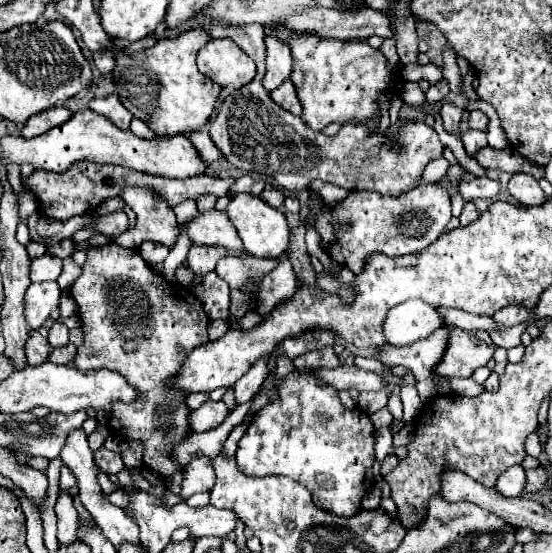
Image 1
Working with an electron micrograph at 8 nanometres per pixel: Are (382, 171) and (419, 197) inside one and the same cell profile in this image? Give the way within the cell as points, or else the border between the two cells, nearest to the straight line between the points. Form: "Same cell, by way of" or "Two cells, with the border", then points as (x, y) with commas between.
Two cells, with the border (351, 191), (369, 190), (380, 192), (380, 194), (399, 196), (415, 187)

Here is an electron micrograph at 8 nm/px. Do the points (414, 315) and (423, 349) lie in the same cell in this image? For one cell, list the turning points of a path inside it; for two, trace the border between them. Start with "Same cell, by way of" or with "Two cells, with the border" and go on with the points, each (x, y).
Two cells, with the border (387, 343), (397, 347), (409, 346), (418, 340), (427, 338), (432, 332), (435, 332), (445, 324)

